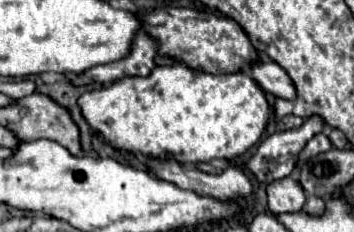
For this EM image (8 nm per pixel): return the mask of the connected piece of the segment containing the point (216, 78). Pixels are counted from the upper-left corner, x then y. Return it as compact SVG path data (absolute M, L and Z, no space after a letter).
M162 65L154 67L146 77L124 77L110 87L92 89L78 99L82 115L88 125L104 135L116 149L140 153L158 159L174 157L180 163L200 163L212 159L234 159L244 155L258 143L270 119L270 105L266 93L258 83L242 73L204 73L188 69L186 65Z

